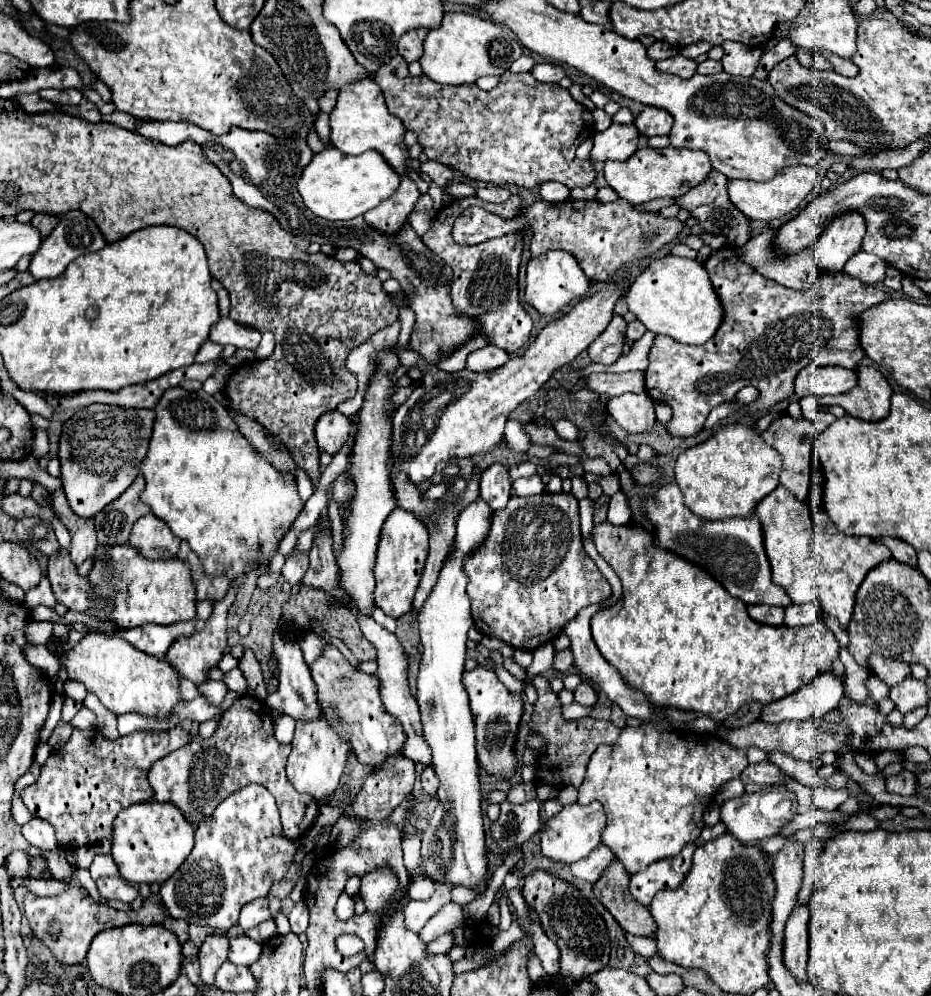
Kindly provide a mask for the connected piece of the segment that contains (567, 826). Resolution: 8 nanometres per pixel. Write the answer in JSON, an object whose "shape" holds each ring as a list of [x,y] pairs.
{"shape":[[[592,802],[588,806],[580,806],[580,804],[564,806],[554,818],[546,822],[544,830],[540,832],[542,854],[550,860],[564,862],[564,864],[582,860],[600,844],[600,834],[604,826],[606,826],[606,816],[604,816],[604,808],[600,802]]]}

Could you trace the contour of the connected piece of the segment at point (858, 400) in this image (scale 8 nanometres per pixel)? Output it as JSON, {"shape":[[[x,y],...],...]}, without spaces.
{"shape":[[[872,366],[856,368],[858,384],[840,396],[820,398],[820,404],[836,404],[842,406],[850,416],[862,420],[882,420],[890,412],[890,396],[892,388],[886,378]]]}

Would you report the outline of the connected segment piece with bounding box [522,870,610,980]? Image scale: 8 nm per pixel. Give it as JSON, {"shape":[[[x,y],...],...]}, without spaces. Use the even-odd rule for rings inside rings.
{"shape":[[[536,870],[534,874],[524,878],[522,896],[528,908],[534,910],[534,914],[538,916],[546,936],[558,946],[562,974],[568,974],[574,980],[580,980],[588,974],[594,974],[606,968],[608,956],[610,956],[610,940],[608,940],[606,924],[600,918],[600,914],[584,900],[580,890],[576,890],[568,882],[562,882],[550,876],[544,870]]]}

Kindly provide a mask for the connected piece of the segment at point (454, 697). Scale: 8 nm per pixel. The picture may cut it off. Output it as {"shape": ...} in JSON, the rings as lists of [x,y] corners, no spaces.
{"shape":[[[484,500],[472,502],[458,518],[456,522],[456,546],[446,560],[446,564],[440,570],[438,582],[426,600],[424,608],[418,614],[420,622],[420,638],[424,646],[424,654],[420,660],[420,670],[416,678],[416,700],[422,716],[422,736],[426,744],[432,750],[432,768],[440,780],[438,786],[438,806],[430,818],[428,828],[422,832],[422,848],[420,856],[422,862],[418,864],[424,878],[430,878],[434,882],[450,882],[450,886],[466,886],[476,890],[478,894],[484,894],[488,886],[488,850],[486,850],[486,834],[482,826],[482,792],[480,792],[480,768],[474,748],[474,718],[468,704],[468,692],[462,682],[464,674],[464,660],[466,660],[466,632],[472,628],[472,616],[470,616],[470,600],[466,596],[466,584],[468,578],[462,572],[462,562],[468,554],[472,554],[486,538],[490,530],[490,518],[492,510]]]}

